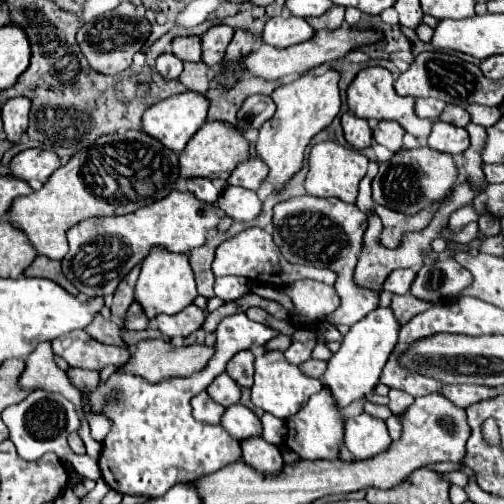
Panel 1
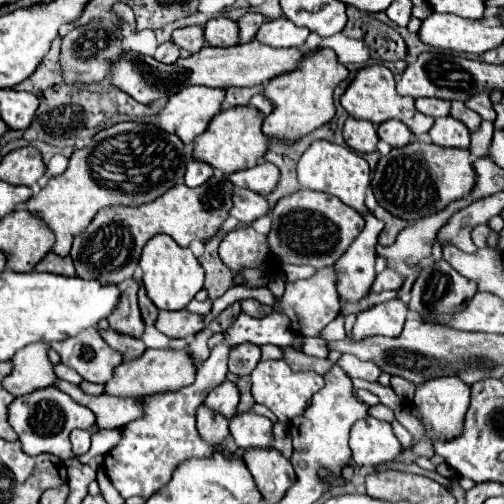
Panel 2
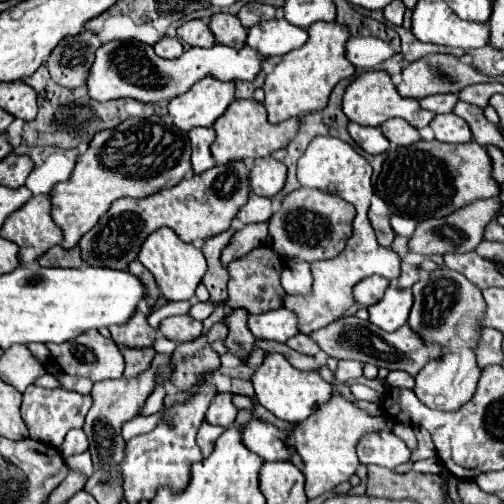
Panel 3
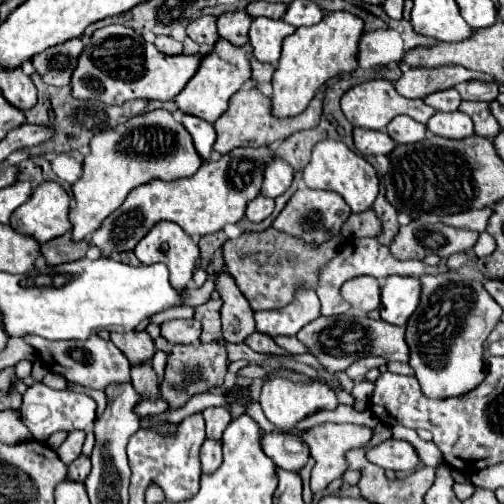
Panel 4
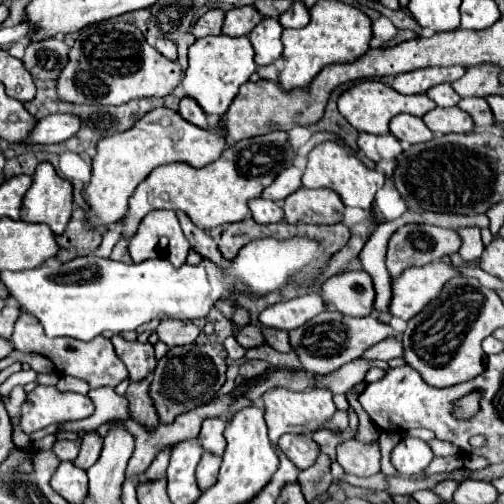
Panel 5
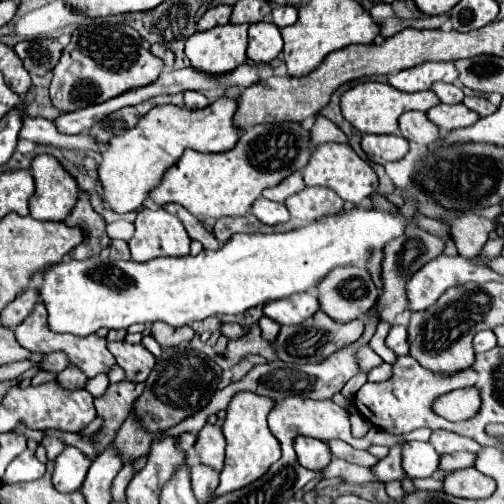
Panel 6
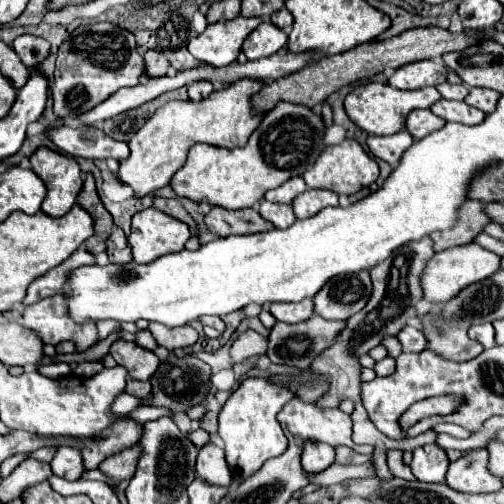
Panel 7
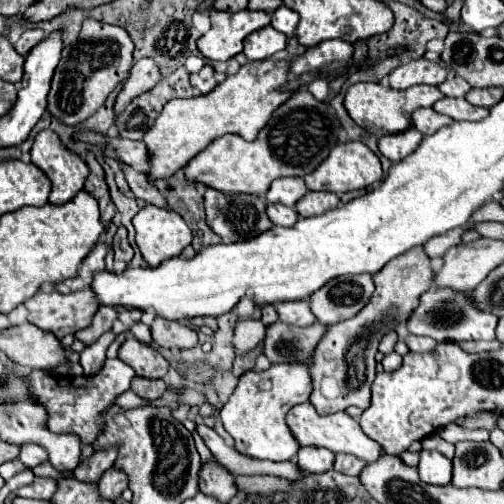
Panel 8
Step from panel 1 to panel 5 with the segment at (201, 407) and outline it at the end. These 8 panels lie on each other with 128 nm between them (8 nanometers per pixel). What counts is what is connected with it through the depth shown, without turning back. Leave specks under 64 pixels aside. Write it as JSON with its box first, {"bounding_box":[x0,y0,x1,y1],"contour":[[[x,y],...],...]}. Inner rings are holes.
{"bounding_box":[196,452,222,492],"contour":[[[204,452],[198,468],[196,468],[196,482],[198,482],[198,488],[204,492],[208,490],[214,482],[216,482],[216,476],[218,476],[218,470],[220,470],[220,462],[222,458],[220,456],[212,456],[208,452]]]}

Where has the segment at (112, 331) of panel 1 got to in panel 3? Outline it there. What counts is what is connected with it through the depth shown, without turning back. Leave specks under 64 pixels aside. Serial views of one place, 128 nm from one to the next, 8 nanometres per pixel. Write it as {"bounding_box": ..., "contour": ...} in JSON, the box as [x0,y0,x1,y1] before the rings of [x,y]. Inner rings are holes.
{"bounding_box":[120,346,156,378],"contour":[[[122,346],[120,350],[126,360],[126,370],[124,370],[126,378],[136,378],[142,372],[146,372],[156,356],[154,348],[124,348]]]}

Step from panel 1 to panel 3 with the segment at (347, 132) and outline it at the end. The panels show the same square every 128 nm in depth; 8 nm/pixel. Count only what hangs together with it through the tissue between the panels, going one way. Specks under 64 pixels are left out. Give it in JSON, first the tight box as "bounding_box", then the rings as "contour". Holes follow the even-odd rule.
{"bounding_box":[348,124,390,154],"contour":[[[348,124],[348,132],[350,132],[352,140],[364,152],[368,152],[368,154],[382,154],[390,146],[390,142],[380,132],[380,128],[370,128],[370,126],[360,126],[360,124]]]}

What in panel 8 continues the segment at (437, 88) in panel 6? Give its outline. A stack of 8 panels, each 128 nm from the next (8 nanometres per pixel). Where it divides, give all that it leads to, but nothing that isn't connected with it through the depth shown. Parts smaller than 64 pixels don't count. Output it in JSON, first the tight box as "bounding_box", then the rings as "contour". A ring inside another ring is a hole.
{"bounding_box":[440,76,470,96],"contour":[[[450,76],[446,82],[442,82],[440,92],[444,96],[464,96],[470,90],[470,84],[466,80],[462,80],[460,76]]]}

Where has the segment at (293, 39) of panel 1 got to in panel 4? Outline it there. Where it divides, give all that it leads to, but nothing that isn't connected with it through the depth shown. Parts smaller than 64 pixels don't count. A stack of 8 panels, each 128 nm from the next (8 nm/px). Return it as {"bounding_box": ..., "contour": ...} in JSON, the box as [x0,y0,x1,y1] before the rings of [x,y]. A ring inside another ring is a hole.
{"bounding_box":[250,18,296,66],"contour":[[[256,18],[250,26],[250,44],[254,48],[254,58],[260,62],[268,62],[272,66],[278,64],[282,42],[296,28],[286,24],[284,20],[274,18]]]}

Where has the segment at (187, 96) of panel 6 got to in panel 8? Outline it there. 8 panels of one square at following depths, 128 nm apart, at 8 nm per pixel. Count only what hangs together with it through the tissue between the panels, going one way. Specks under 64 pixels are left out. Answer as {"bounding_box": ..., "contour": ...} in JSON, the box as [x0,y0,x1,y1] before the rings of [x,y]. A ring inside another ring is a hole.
{"bounding_box":[190,64,216,94],"contour":[[[206,64],[200,72],[190,74],[190,82],[196,88],[198,94],[208,94],[210,90],[214,90],[216,86],[216,78],[214,78],[214,68],[210,64]]]}

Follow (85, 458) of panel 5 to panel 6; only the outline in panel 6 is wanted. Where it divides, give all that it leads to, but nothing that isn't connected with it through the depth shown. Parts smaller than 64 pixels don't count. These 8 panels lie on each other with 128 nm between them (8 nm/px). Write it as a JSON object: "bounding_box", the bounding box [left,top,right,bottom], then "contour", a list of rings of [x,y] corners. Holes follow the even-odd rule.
{"bounding_box":[96,380,144,450],"contour":[[[122,380],[122,382],[110,384],[106,394],[96,398],[96,412],[98,412],[98,416],[104,418],[104,426],[96,434],[100,450],[104,450],[108,446],[108,442],[112,442],[116,430],[126,420],[134,400],[142,394],[142,388],[144,388],[144,384]]]}

